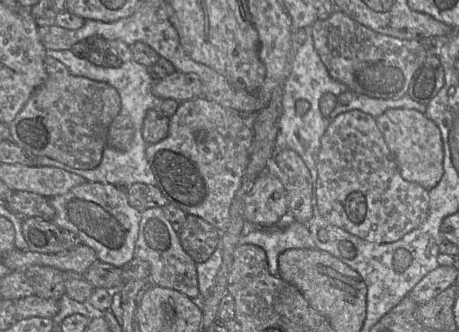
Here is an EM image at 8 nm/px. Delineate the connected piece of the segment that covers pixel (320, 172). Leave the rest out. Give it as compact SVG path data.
M359 110L338 115L322 136L314 194L319 213L329 224L377 244L398 241L425 222L429 213L428 191L401 177L376 119Z

